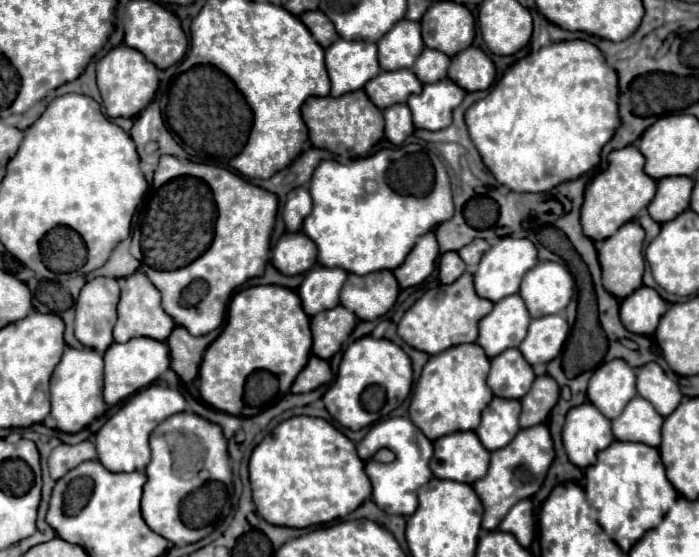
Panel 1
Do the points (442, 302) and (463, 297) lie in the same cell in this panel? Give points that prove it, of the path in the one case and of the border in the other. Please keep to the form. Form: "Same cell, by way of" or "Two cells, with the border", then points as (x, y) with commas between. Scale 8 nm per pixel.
Same cell, by way of (454, 306)

